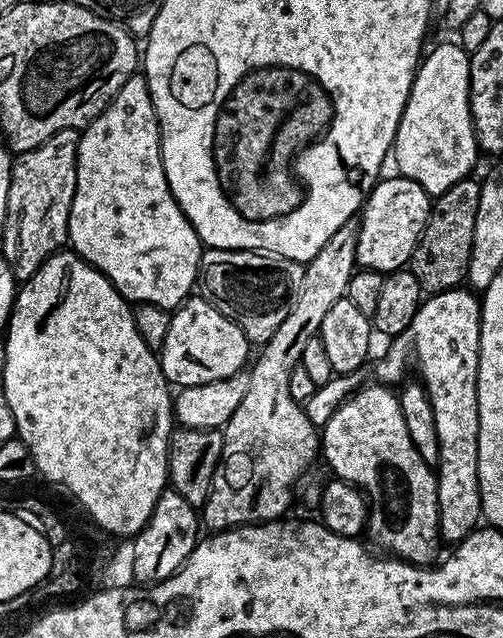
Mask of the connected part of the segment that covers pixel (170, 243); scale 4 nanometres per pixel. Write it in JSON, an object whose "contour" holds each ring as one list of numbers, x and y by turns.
{"contour":[[134,74,119,86,112,102,90,122,81,132,81,141,77,151,77,181,75,182,75,198,71,202,71,214,69,215,69,239,72,251,78,256,82,256,93,268,97,268,107,277,119,290,119,294,130,302,137,304,154,304,160,308,176,310,190,299,197,283,197,268,201,265,201,254,203,245,201,239,197,237,197,232,191,226,189,219,183,214,179,202,171,194,171,186,167,182,167,174,163,170,163,158,161,157,161,127,157,124,155,106,151,102,149,87,144,75]]}

